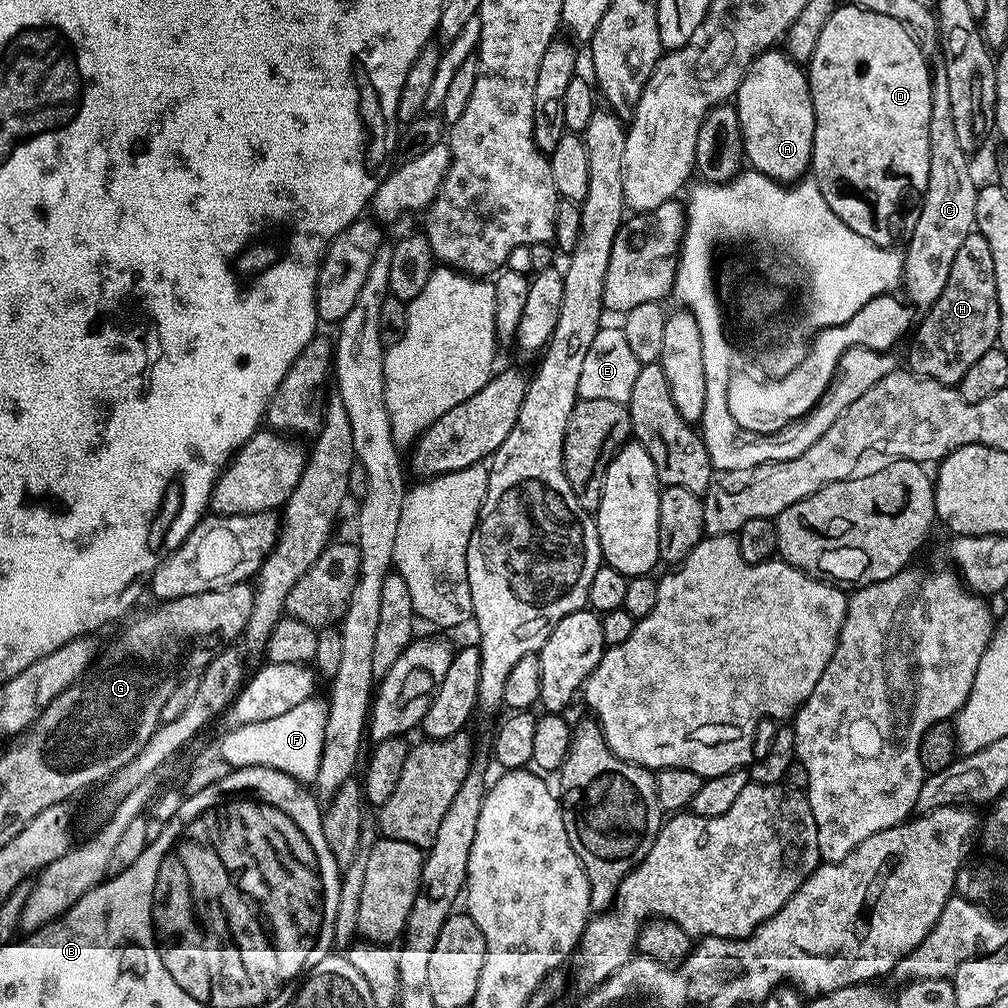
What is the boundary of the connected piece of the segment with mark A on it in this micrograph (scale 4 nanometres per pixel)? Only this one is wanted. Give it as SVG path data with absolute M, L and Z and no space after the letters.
M769 50L748 67L734 97L744 139L744 154L753 169L782 184L791 184L812 167L814 106L805 69L783 50Z

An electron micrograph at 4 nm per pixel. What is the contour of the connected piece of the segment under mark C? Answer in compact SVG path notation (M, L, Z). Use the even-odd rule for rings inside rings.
M943 66L937 67L932 72L932 105L930 106L930 178L928 179L928 188L922 193L924 205L920 208L920 213L916 216L916 225L912 228L912 237L908 240L908 249L903 249L904 257L904 279L902 281L902 292L908 295L908 300L912 304L917 304L920 310L927 310L931 304L938 298L938 294L942 294L942 290L946 286L946 278L950 278L950 266L954 263L954 254L958 254L958 246L962 246L962 238L966 238L966 234L970 234L976 227L976 215L974 214L974 202L976 201L976 193L978 191L978 183L972 177L972 168L968 165L970 160L969 153L962 150L962 146L958 146L958 137L954 131L954 113L950 106L950 86L946 82L946 70Z

